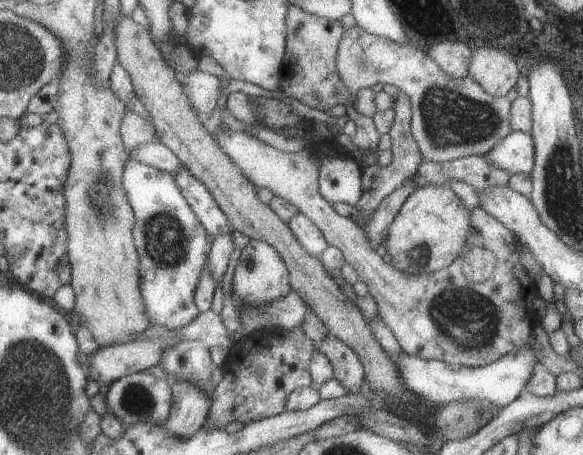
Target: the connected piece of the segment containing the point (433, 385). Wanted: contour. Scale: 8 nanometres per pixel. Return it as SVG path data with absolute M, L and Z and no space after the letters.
M529 345L513 349L498 360L477 367L447 365L441 360L426 360L403 351L387 355L396 367L396 372L403 382L404 388L425 402L437 406L457 400L476 399L488 401L490 404L502 408L511 403L525 389L532 367L537 363L535 353Z

